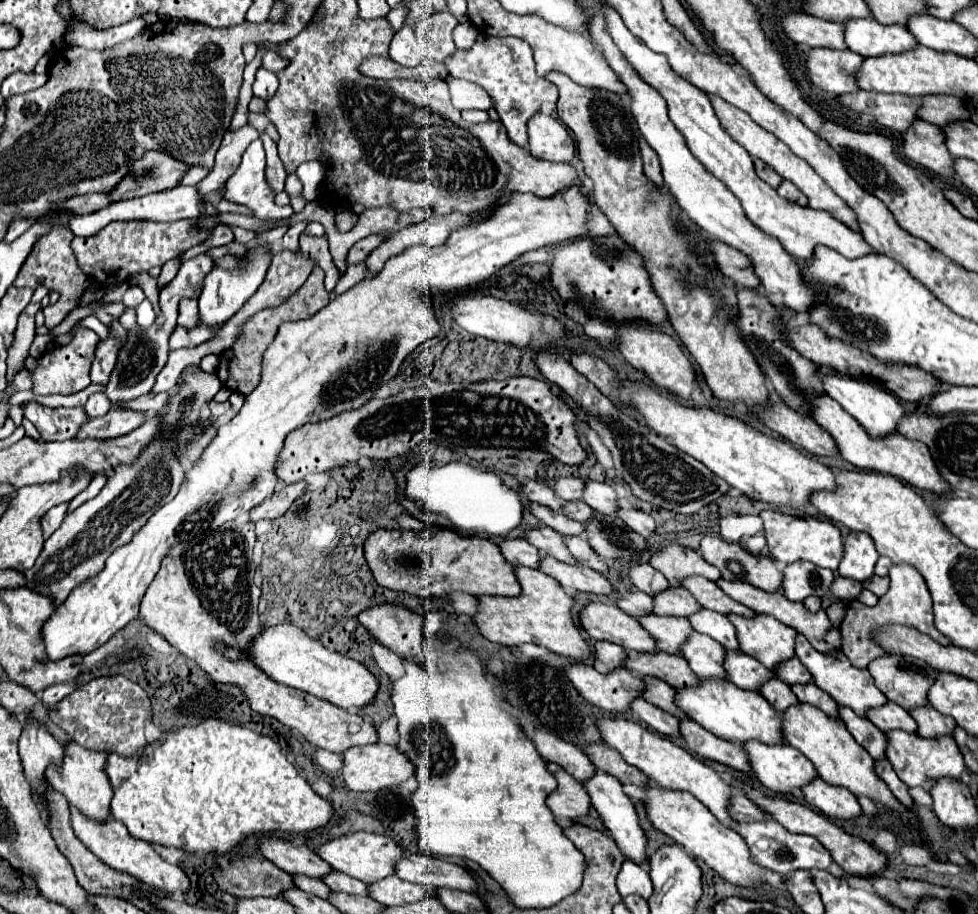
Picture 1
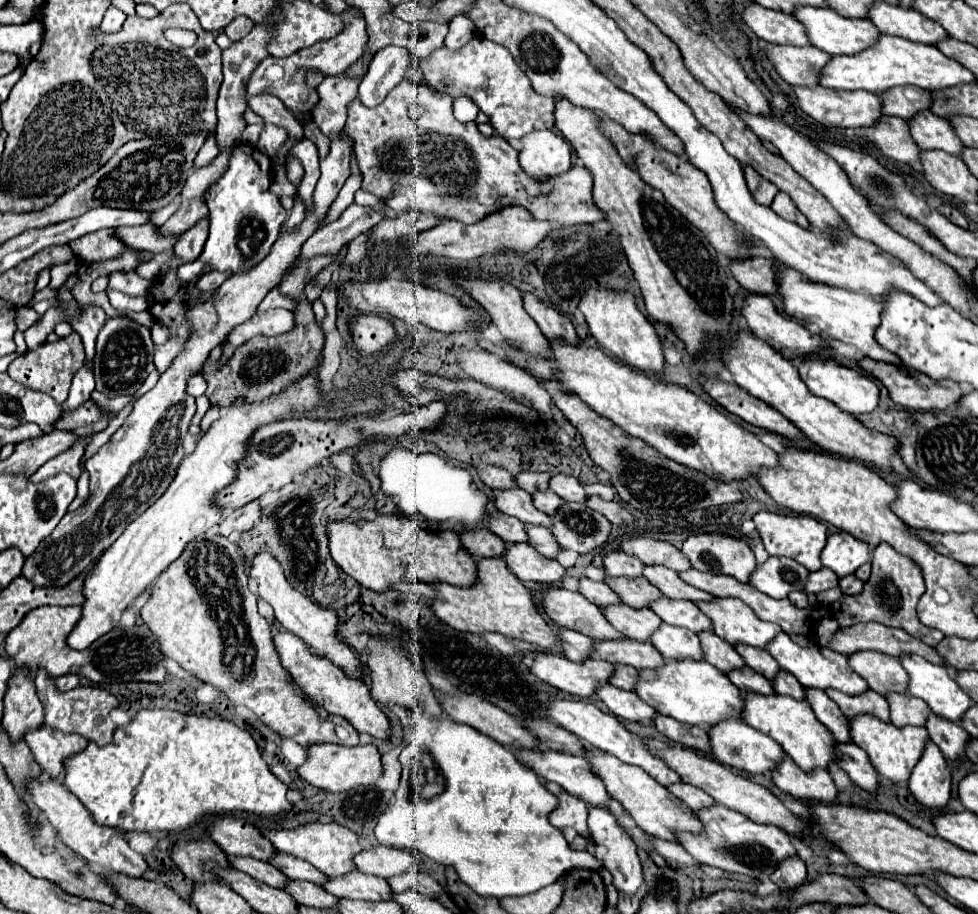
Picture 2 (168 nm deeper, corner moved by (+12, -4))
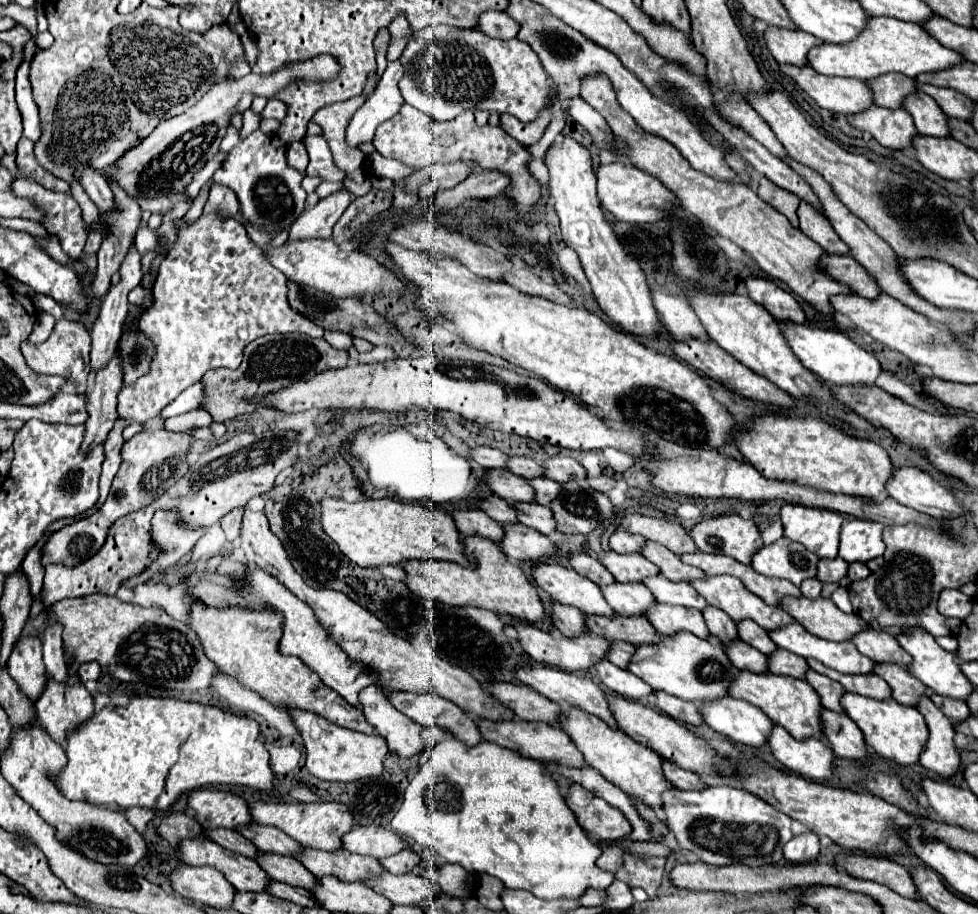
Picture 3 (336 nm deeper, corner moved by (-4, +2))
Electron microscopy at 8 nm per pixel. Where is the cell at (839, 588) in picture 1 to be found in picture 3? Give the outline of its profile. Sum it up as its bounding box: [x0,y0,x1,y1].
[816,557,848,583]

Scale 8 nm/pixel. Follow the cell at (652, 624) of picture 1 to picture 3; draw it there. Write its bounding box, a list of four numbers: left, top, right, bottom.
[600,583,656,615]

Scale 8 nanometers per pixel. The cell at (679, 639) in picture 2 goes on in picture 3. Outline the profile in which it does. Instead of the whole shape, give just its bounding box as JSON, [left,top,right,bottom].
[648,603,710,639]

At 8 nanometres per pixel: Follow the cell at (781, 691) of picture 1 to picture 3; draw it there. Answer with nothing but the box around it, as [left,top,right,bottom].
[724,639,768,673]

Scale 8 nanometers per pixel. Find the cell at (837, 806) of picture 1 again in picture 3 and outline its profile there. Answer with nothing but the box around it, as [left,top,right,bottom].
[768,723,834,781]

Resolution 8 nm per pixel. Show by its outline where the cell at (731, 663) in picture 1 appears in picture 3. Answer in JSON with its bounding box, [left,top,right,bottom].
[702,605,738,643]

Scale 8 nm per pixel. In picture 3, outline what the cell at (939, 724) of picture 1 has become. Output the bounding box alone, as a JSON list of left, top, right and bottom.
[874,663,926,707]

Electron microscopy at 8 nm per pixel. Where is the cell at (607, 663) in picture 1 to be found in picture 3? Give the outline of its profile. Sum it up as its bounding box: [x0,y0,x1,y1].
[550,603,586,637]

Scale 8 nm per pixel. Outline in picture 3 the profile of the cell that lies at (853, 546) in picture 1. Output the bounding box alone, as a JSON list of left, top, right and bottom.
[840,519,884,563]

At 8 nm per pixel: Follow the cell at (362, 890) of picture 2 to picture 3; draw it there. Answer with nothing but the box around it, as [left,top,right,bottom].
[296,847,384,881]

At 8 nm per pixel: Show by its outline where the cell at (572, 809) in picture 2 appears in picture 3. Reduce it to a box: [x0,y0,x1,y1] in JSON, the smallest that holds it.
[566,783,632,841]

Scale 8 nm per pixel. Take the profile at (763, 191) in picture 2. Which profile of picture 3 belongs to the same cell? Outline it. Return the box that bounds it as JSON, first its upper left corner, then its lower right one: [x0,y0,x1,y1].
[758,179,800,227]

